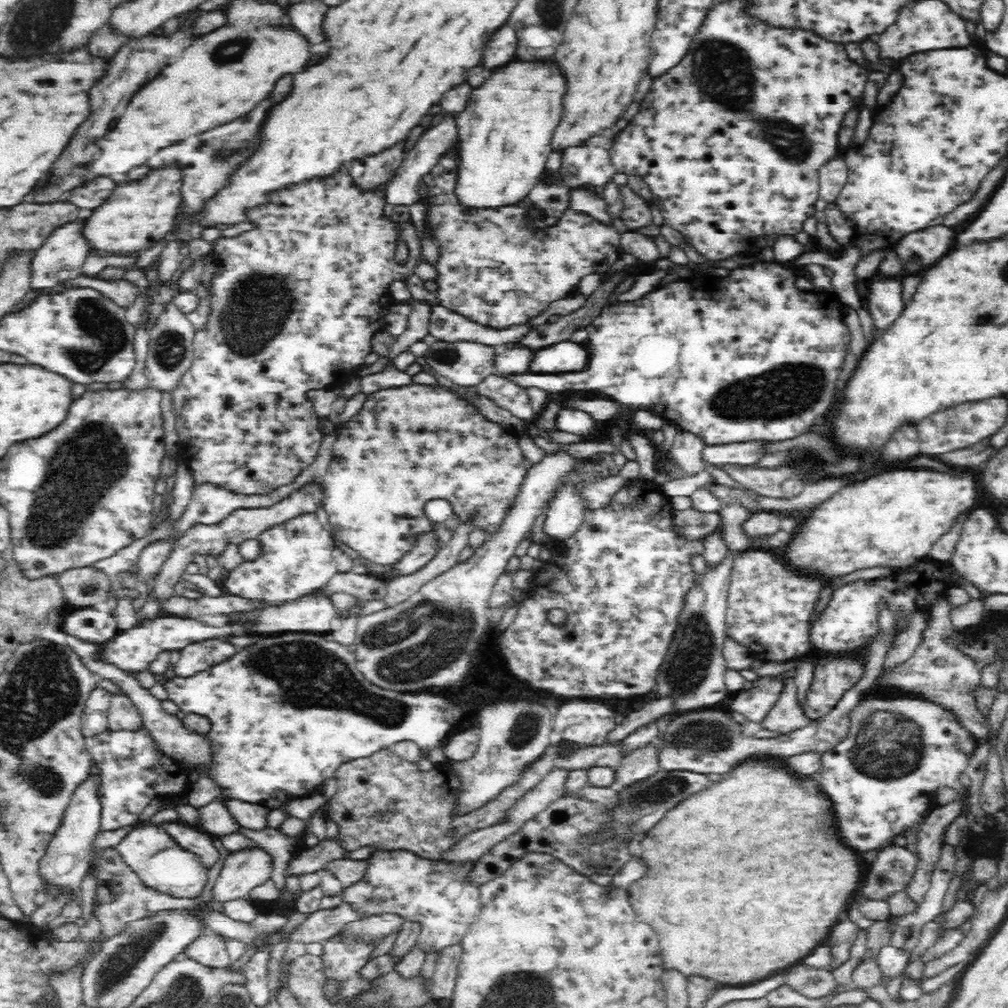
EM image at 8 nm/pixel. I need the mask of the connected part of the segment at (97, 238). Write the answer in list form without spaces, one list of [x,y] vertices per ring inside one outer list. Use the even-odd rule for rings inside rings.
[[[178,168],[152,170],[144,180],[118,186],[112,196],[84,222],[82,236],[91,250],[104,256],[130,256],[154,248],[175,226],[175,218],[182,202],[182,176]]]

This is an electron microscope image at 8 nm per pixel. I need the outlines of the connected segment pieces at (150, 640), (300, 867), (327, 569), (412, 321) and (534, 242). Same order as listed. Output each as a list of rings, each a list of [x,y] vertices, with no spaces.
[[[168,616],[164,618],[154,618],[154,620],[142,620],[135,627],[122,632],[122,634],[112,638],[110,641],[104,643],[106,650],[102,652],[104,659],[112,661],[117,664],[122,670],[128,670],[136,676],[144,674],[144,670],[150,671],[152,662],[160,656],[161,652],[165,650],[179,650],[192,644],[193,642],[200,642],[206,639],[226,639],[228,634],[232,634],[233,626],[238,625],[246,632],[250,633],[250,629],[245,624],[226,623],[223,627],[214,627],[206,623],[202,623],[198,619],[191,619],[188,617]]]
[[[324,839],[320,843],[300,854],[288,857],[288,869],[285,872],[288,876],[299,878],[304,874],[319,872],[323,870],[330,860],[346,859],[348,851],[344,851],[334,840]]]
[[[314,512],[302,513],[292,520],[275,524],[261,532],[258,539],[262,543],[262,556],[254,562],[242,561],[237,564],[221,581],[228,594],[257,600],[264,607],[277,607],[322,589],[332,576],[339,573],[336,558],[332,556],[332,536],[318,522]]]
[[[417,301],[416,304],[414,304],[412,314],[410,314],[410,318],[408,318],[408,326],[406,326],[406,330],[398,336],[398,340],[396,340],[396,344],[392,347],[390,354],[388,354],[387,357],[384,357],[392,360],[390,369],[393,368],[394,360],[398,354],[409,351],[410,344],[422,341],[424,336],[428,334],[430,316],[429,308],[429,304],[424,302]]]
[[[456,149],[446,152],[438,160],[438,164],[422,177],[432,199],[425,224],[434,229],[442,251],[436,264],[438,274],[435,278],[440,305],[492,328],[506,329],[510,325],[526,324],[531,318],[538,316],[549,303],[577,291],[583,276],[590,273],[606,274],[621,256],[621,234],[613,226],[606,226],[589,214],[569,208],[562,214],[556,226],[546,228],[548,234],[542,230],[534,230],[531,226],[528,230],[528,224],[524,220],[525,212],[529,209],[527,199],[516,206],[466,212],[454,194],[457,177],[456,154]]]

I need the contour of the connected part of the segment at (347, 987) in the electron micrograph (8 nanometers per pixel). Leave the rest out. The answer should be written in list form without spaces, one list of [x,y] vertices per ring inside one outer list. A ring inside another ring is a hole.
[[[336,935],[323,943],[322,956],[326,978],[334,977],[342,981],[342,990],[337,1000],[348,1001],[362,989],[367,989],[370,980],[364,980],[358,972],[369,961],[374,944],[362,944],[355,940],[343,940]]]

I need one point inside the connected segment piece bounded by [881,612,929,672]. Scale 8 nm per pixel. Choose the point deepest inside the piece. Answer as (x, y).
(904, 644)

